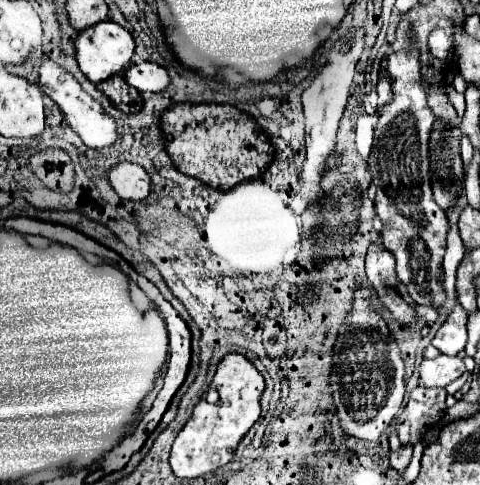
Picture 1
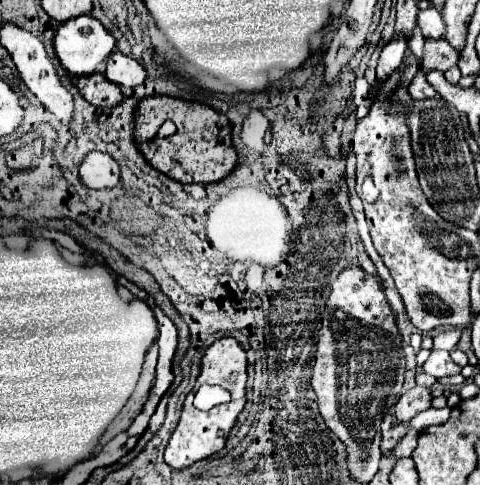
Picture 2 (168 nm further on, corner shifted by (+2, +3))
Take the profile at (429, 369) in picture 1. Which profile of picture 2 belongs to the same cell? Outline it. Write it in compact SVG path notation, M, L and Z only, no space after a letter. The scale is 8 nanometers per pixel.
M431 350L431 356L423 364L423 372L431 374L435 378L443 378L443 376L459 374L461 366L451 360L449 352L445 352L445 350Z

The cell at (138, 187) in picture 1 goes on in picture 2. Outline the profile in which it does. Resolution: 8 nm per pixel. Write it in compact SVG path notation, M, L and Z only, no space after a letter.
M89 152L79 168L79 176L85 182L85 186L101 190L101 188L113 188L121 184L121 168L119 164L105 152Z

